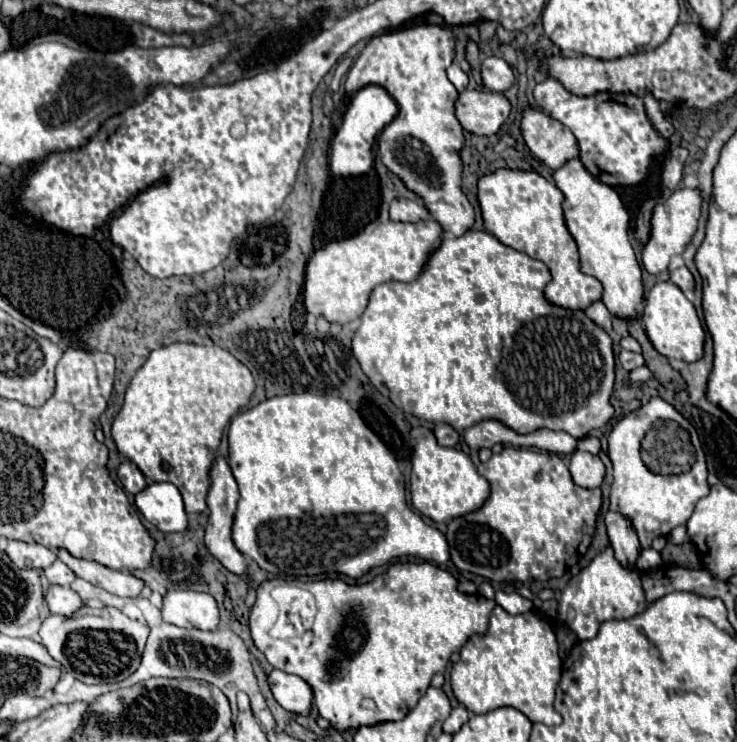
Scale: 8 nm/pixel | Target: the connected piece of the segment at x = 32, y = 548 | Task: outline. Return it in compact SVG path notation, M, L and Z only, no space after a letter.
M10 542L6 548L10 560L18 568L48 568L56 560L56 552L40 546L40 544L28 544L28 542Z

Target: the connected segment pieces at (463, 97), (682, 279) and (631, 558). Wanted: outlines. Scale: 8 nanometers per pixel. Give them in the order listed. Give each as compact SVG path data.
M466 90L456 100L456 116L464 130L478 136L492 136L510 116L510 100L504 94Z
M686 266L672 270L672 272L670 272L670 280L672 280L678 288L682 288L684 292L686 292L686 290L694 290L694 286L696 286L694 276L690 274L690 270L688 270Z
M608 512L606 514L606 528L608 528L608 536L610 536L610 544L612 544L616 560L624 568L636 570L640 542L638 542L638 536L636 536L630 520L624 518L622 514Z

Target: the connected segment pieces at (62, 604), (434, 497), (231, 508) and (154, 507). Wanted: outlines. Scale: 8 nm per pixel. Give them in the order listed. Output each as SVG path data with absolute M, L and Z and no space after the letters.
M48 586L46 602L50 612L60 616L72 616L82 606L80 596L72 588L64 588L64 586Z
M424 426L412 430L412 436L416 438L410 476L410 496L414 508L434 522L450 522L468 512L476 512L476 508L488 500L488 480L478 474L468 454L456 448L438 446L432 430Z
M218 458L212 464L212 472L210 472L210 492L208 492L208 508L210 508L210 518L208 518L208 526L206 526L206 548L212 556L216 556L220 560L220 564L224 564L224 568L228 568L228 572L242 576L246 572L246 562L244 562L244 554L234 546L232 542L232 524L234 524L234 512L236 512L236 504L238 504L238 486L236 480L230 472L230 466L226 460Z
M150 484L144 492L136 494L136 506L144 518L162 532L184 532L188 528L184 502L174 484Z

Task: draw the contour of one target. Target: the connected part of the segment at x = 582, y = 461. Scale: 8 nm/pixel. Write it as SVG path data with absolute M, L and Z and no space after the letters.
M576 450L568 468L572 472L574 484L582 488L598 488L604 482L604 464L596 454Z

